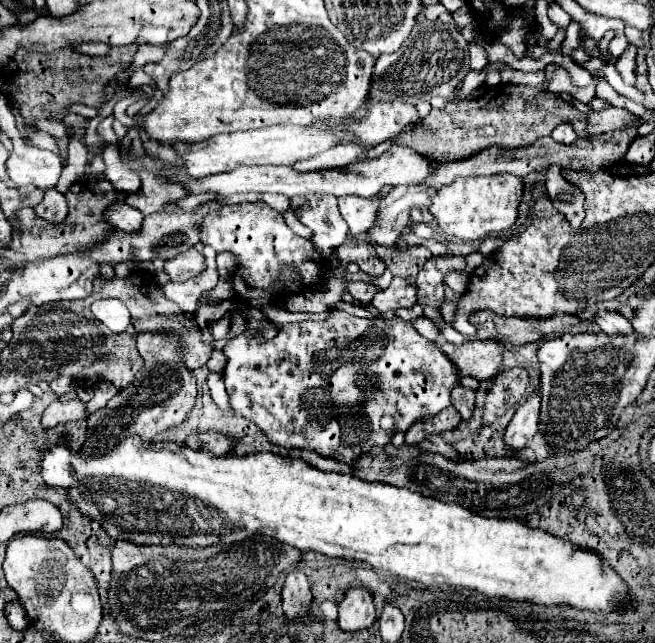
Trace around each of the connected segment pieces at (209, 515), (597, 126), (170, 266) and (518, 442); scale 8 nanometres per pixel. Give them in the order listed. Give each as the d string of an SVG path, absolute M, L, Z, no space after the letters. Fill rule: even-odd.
M132 435L116 443L116 447L102 457L86 457L82 451L70 451L64 443L52 443L42 455L42 479L50 487L66 489L68 499L80 513L98 521L114 541L124 539L134 545L210 547L216 543L242 541L260 533L300 551L318 551L328 557L366 561L374 569L390 571L396 577L414 577L414 581L424 585L446 583L476 589L488 597L496 595L538 605L568 605L590 611L618 609L628 601L628 589L622 579L596 553L574 549L572 543L540 529L532 529L516 519L482 517L458 503L442 503L392 485L364 483L350 473L326 473L302 459L282 457L270 451L214 455L172 441L150 443Z
M608 107L602 111L592 111L586 115L588 121L588 133L590 135L600 135L600 133L612 133L614 129L626 127L634 121L634 115L630 115L624 109L618 107Z
M194 247L190 251L176 255L164 265L164 271L170 277L170 281L188 281L190 277L196 277L198 273L202 273L204 269L206 269L204 255Z
M532 391L524 405L520 405L506 427L504 441L514 449L516 455L520 455L526 447L526 443L536 435L538 431L538 411L540 411L540 391Z

